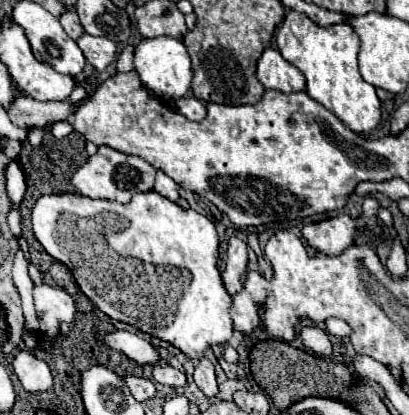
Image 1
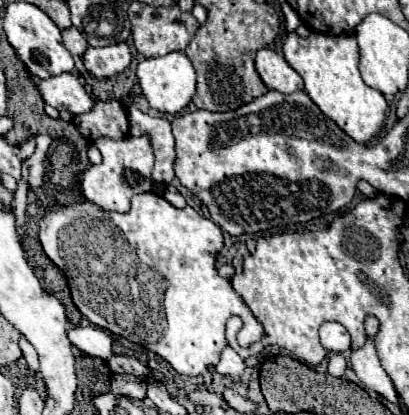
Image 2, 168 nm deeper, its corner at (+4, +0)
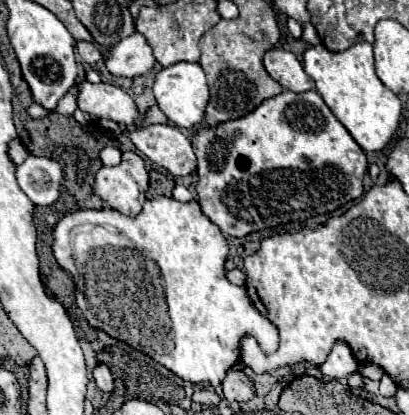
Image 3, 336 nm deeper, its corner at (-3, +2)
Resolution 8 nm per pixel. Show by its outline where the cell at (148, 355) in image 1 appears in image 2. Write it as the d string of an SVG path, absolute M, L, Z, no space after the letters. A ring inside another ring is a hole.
M90 325L90 327L74 327L68 333L72 345L90 357L100 357L108 361L112 357L112 339L106 331Z

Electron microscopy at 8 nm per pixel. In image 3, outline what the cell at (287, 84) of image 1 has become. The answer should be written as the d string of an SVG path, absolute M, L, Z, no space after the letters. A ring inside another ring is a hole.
M269 49L265 53L267 73L283 87L293 93L303 93L315 89L313 79L303 71L299 59L285 49Z

